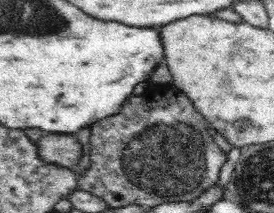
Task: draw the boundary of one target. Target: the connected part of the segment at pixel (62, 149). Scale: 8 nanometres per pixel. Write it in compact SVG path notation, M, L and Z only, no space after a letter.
M46 132L43 138L35 143L38 146L38 155L41 160L74 170L83 154L83 145L77 140L75 133Z

